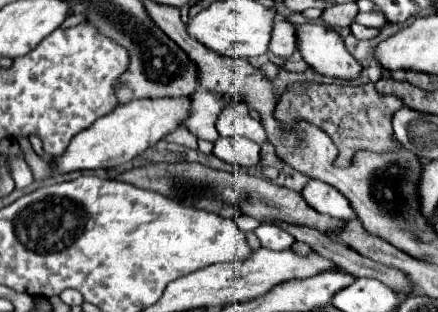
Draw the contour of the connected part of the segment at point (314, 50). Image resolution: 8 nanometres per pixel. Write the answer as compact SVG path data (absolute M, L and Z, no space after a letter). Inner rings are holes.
M326 24L298 26L298 48L310 68L324 76L352 82L364 66L344 48L342 38Z

